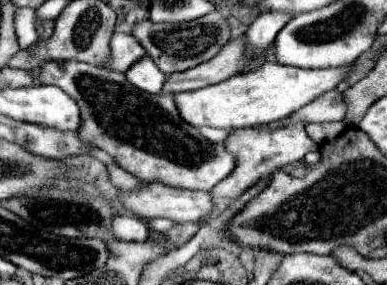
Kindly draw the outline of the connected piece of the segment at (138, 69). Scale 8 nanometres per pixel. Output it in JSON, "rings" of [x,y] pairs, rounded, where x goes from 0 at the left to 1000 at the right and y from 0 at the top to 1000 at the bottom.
{"rings":[[[375,193],[344,235],[333,235],[333,249],[323,263],[328,263],[333,291],[344,291],[354,312],[380,319],[380,326],[416,326],[416,305],[432,277],[411,249],[411,235],[395,221],[395,207],[385,207],[385,193]]]}

